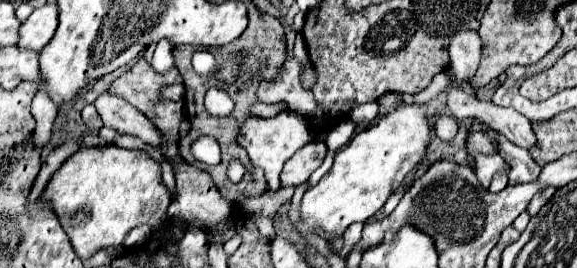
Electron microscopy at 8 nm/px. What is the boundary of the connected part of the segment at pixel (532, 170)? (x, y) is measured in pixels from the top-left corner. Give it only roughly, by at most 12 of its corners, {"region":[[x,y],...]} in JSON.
{"region":[[499,133],[492,138],[498,154],[512,165],[509,185],[532,182],[540,165],[528,150]]}

